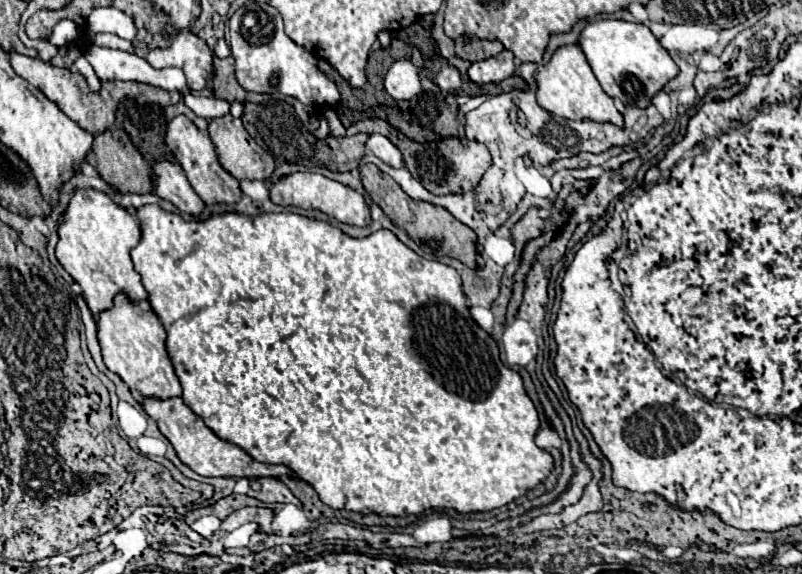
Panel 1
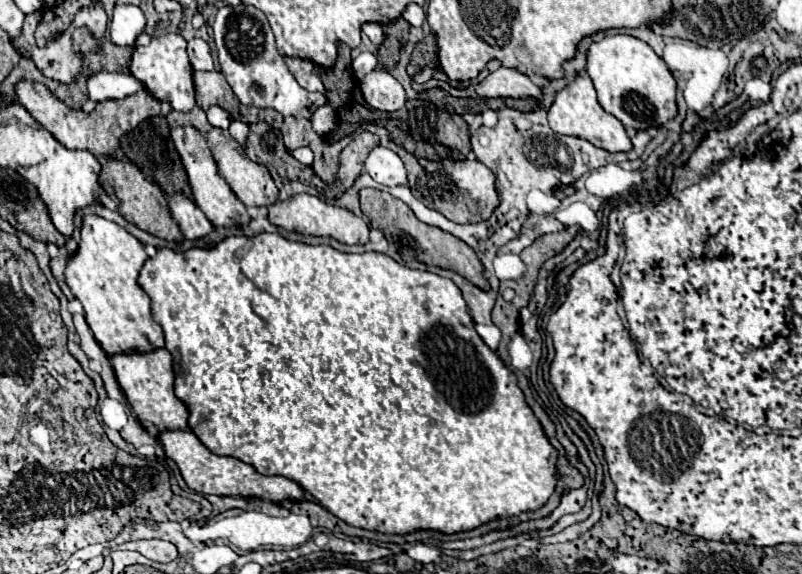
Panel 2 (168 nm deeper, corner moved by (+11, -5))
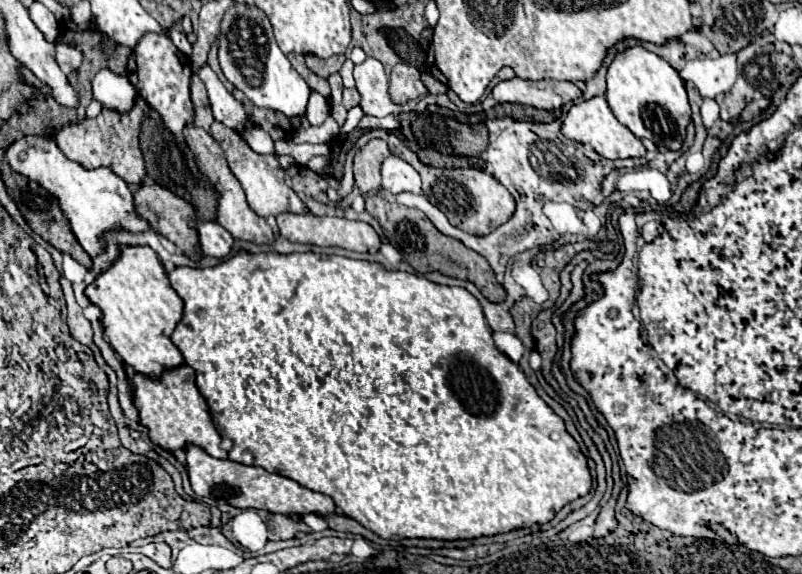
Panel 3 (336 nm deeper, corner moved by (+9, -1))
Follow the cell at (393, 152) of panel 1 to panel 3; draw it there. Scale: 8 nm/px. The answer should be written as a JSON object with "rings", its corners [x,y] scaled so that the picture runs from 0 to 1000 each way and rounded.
{"rings":[[[485,270],[475,284],[475,322],[480,333],[488,333],[490,340],[500,333],[525,336],[522,301],[495,270]]]}

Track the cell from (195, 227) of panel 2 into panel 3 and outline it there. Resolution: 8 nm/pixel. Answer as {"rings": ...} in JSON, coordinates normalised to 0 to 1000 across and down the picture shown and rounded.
{"rings":[[[253,385],[246,392],[248,406],[248,427],[256,444],[263,448],[283,448],[291,430],[291,413],[286,402],[281,402],[271,385]]]}

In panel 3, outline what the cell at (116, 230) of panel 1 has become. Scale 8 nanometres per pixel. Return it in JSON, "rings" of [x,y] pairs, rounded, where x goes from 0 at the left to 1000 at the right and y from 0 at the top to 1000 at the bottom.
{"rings":[[[148,427],[148,448],[108,497],[106,514],[128,542],[131,591],[168,646],[198,657],[201,646],[228,632],[226,611],[213,598],[213,577],[228,545],[228,524],[211,497],[196,441],[183,427]]]}

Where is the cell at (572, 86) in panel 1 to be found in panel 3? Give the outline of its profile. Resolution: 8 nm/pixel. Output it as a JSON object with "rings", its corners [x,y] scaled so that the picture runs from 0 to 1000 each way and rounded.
{"rings":[[[744,166],[744,169],[729,172],[729,176],[714,179],[712,190],[707,193],[702,214],[700,214],[700,232],[707,242],[737,253],[754,277],[779,277],[779,274],[802,274],[804,270],[802,249],[782,221],[777,221],[767,207],[767,200],[757,186],[757,176],[754,176],[752,166]]]}

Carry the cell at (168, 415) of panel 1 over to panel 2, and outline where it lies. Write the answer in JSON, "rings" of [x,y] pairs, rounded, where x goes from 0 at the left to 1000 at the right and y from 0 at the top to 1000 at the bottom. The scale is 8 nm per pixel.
{"rings":[[[208,751],[208,754],[201,754],[198,761],[208,796],[213,796],[233,848],[241,852],[243,859],[251,859],[251,862],[276,862],[276,866],[303,866],[303,869],[333,869],[333,873],[340,873],[340,876],[355,876],[355,873],[380,873],[383,859],[378,855],[378,848],[373,848],[368,838],[358,834],[358,831],[333,831],[333,828],[325,828],[320,824],[313,810],[298,803],[298,800],[291,800],[291,796],[276,796],[276,793],[268,793],[263,789],[241,754],[236,751]]]}

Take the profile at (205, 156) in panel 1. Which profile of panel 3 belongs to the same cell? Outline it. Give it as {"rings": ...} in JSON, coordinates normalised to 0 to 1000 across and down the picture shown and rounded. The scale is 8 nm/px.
{"rings":[[[241,214],[233,218],[228,225],[228,239],[231,246],[236,249],[236,260],[241,263],[243,270],[243,284],[248,291],[248,298],[258,308],[258,315],[266,322],[266,329],[273,336],[273,357],[271,357],[271,389],[276,395],[281,395],[293,416],[303,416],[303,420],[318,420],[318,423],[338,423],[343,413],[340,413],[340,402],[338,395],[333,392],[333,385],[328,378],[323,378],[305,350],[305,336],[298,322],[298,315],[293,312],[293,305],[288,301],[281,274],[278,274],[278,263],[273,256],[273,249],[251,221],[243,221]]]}

